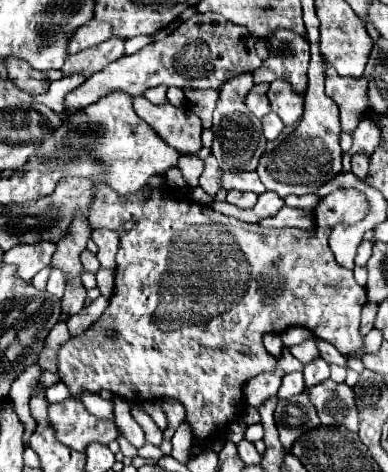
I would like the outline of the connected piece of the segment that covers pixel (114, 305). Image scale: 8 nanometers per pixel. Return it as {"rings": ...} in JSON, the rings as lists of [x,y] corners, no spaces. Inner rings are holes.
{"rings":[[[151,177],[149,183],[155,185],[157,189],[151,193],[149,199],[143,199],[143,191],[133,193],[133,195],[119,195],[113,189],[109,189],[103,181],[95,181],[97,191],[95,191],[95,199],[89,211],[89,223],[91,227],[107,227],[107,229],[115,229],[117,225],[123,225],[125,221],[137,221],[137,227],[133,231],[129,231],[127,235],[121,237],[119,243],[119,251],[117,251],[117,269],[115,269],[115,293],[109,299],[109,307],[105,309],[105,313],[101,315],[101,319],[97,323],[93,323],[83,335],[79,337],[71,337],[61,349],[59,349],[59,375],[61,381],[69,387],[71,397],[79,399],[81,393],[99,393],[101,389],[109,389],[113,395],[123,397],[131,403],[145,403],[149,399],[177,399],[185,405],[187,417],[185,423],[189,423],[193,427],[195,433],[195,443],[207,443],[209,437],[213,433],[223,433],[227,429],[229,423],[233,423],[233,419],[237,419],[243,411],[243,387],[245,383],[263,373],[263,371],[273,371],[277,365],[277,359],[273,355],[267,355],[267,351],[263,351],[263,335],[265,333],[283,333],[289,327],[305,327],[309,329],[315,337],[325,339],[329,343],[333,343],[343,355],[349,355],[353,351],[359,351],[363,347],[363,337],[359,335],[359,315],[363,305],[367,303],[365,299],[365,289],[361,285],[357,285],[357,281],[353,279],[353,271],[343,269],[341,265],[337,265],[327,239],[329,233],[333,229],[333,225],[337,223],[357,223],[361,221],[361,217],[365,217],[365,211],[369,211],[369,203],[365,201],[365,195],[355,193],[355,189],[337,189],[337,193],[331,193],[327,197],[323,197],[319,201],[319,205],[315,207],[315,229],[313,231],[301,231],[301,229],[265,229],[261,225],[251,225],[251,223],[243,223],[239,219],[229,219],[213,209],[209,209],[207,205],[197,205],[197,203],[187,203],[187,201],[175,201],[171,197],[167,197],[167,187],[163,187],[161,183],[165,181],[165,177]],[[243,257],[245,261],[249,261],[249,277],[243,279]],[[113,327],[117,331],[115,339],[109,339],[105,335],[105,331]]]}

